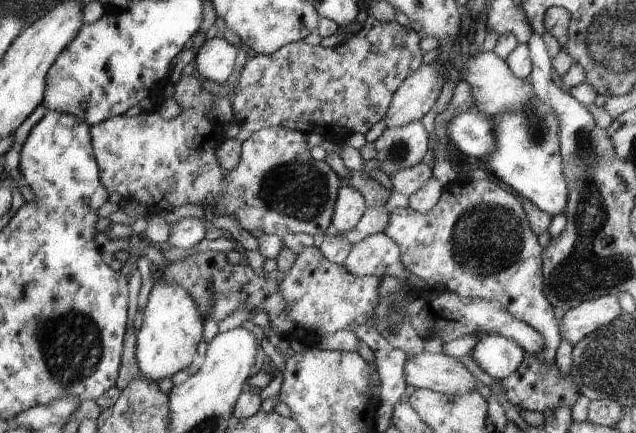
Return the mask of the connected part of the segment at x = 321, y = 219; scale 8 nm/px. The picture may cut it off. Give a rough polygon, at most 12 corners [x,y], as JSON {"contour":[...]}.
{"contour":[[299,130],[242,142],[216,215],[319,238],[343,185]]}

